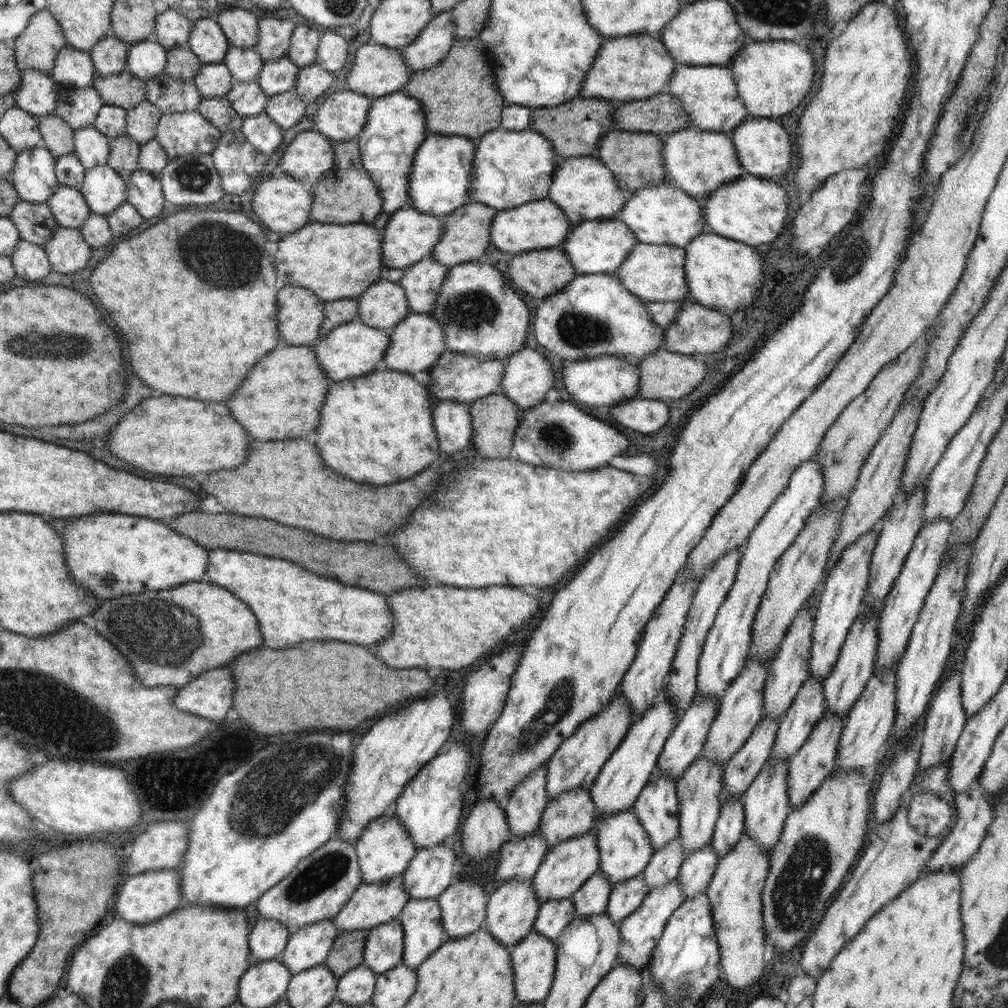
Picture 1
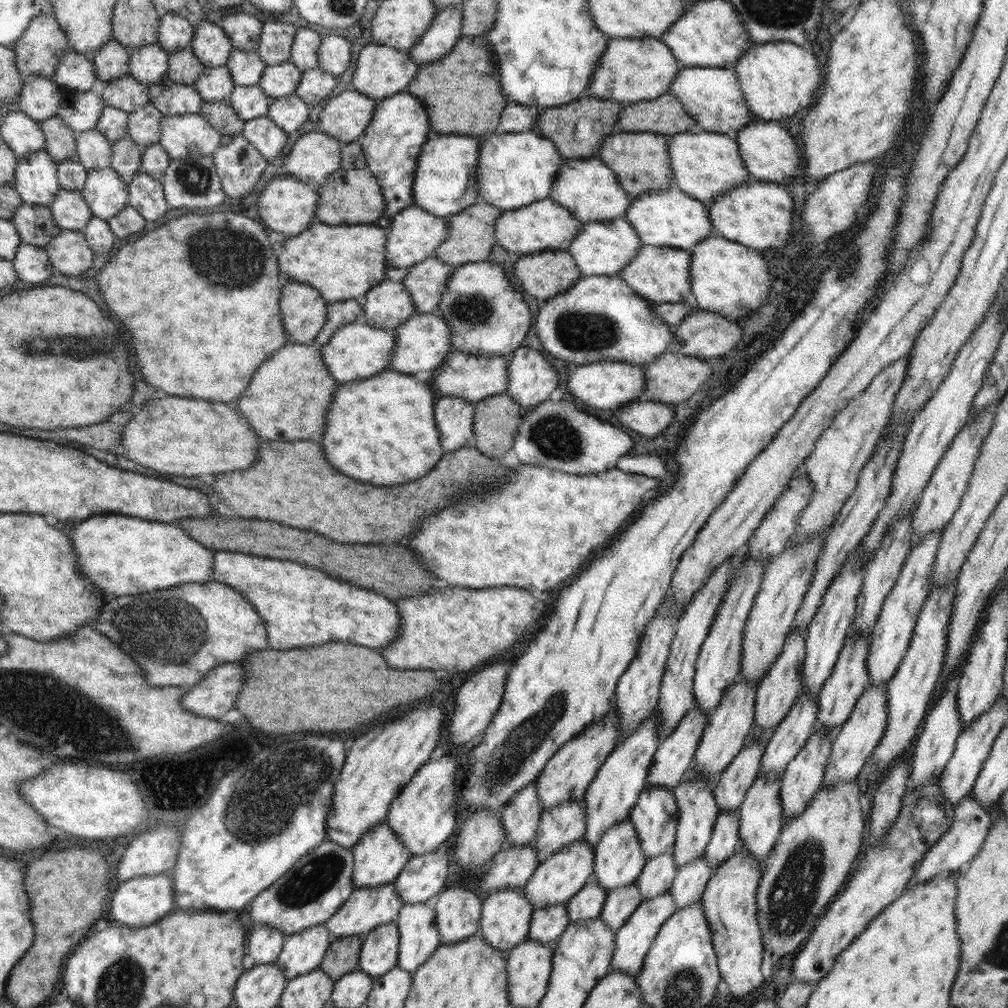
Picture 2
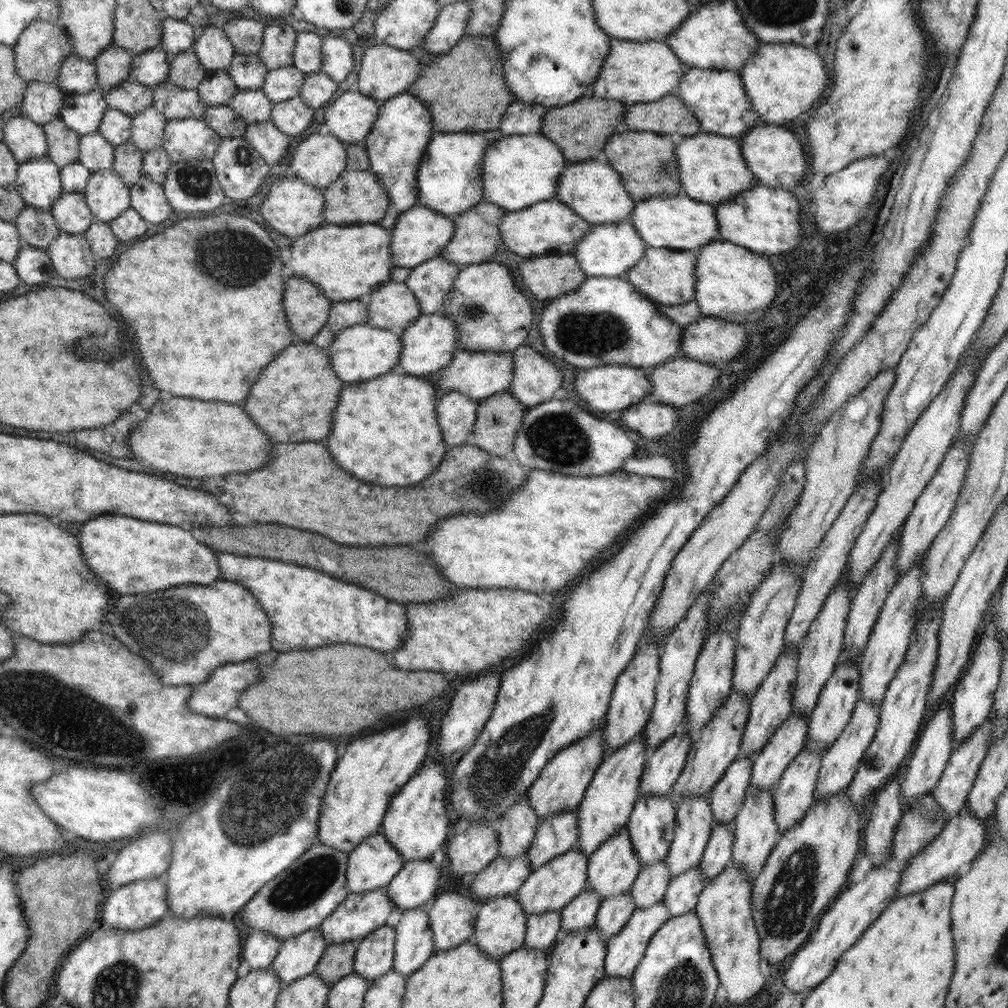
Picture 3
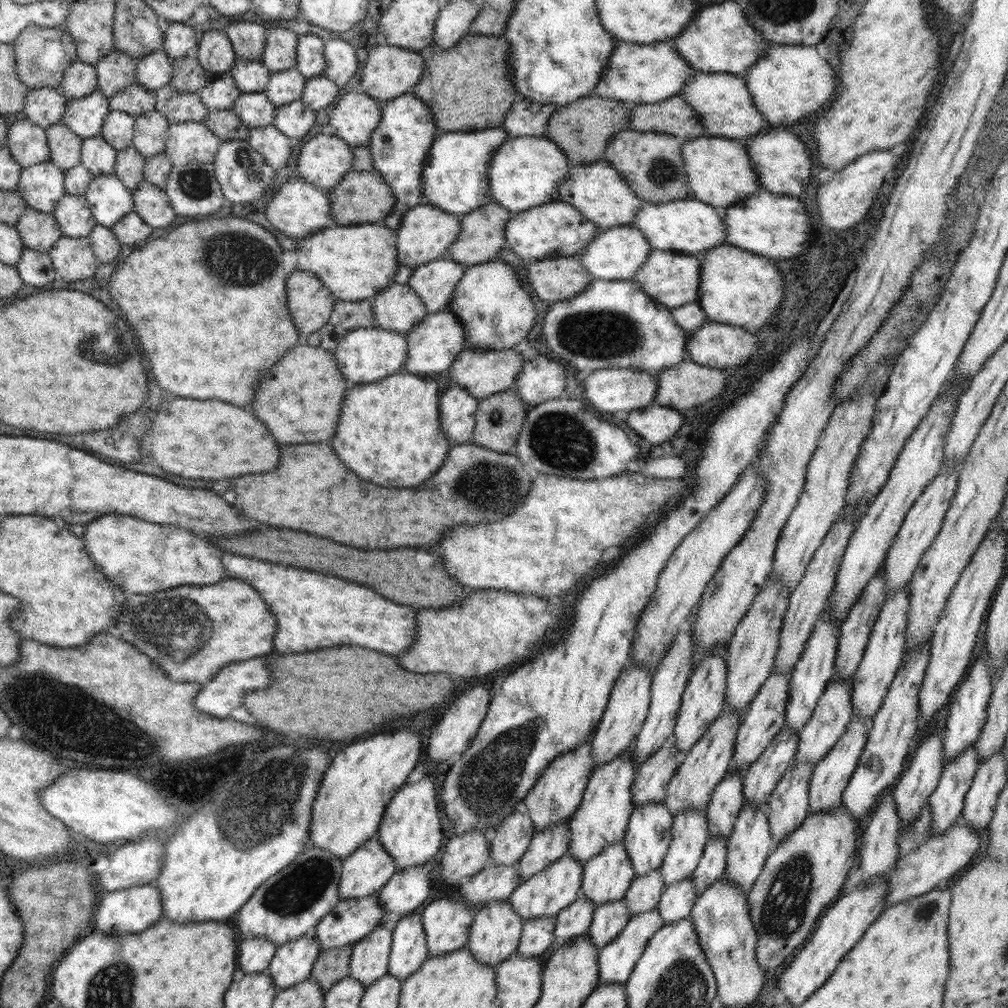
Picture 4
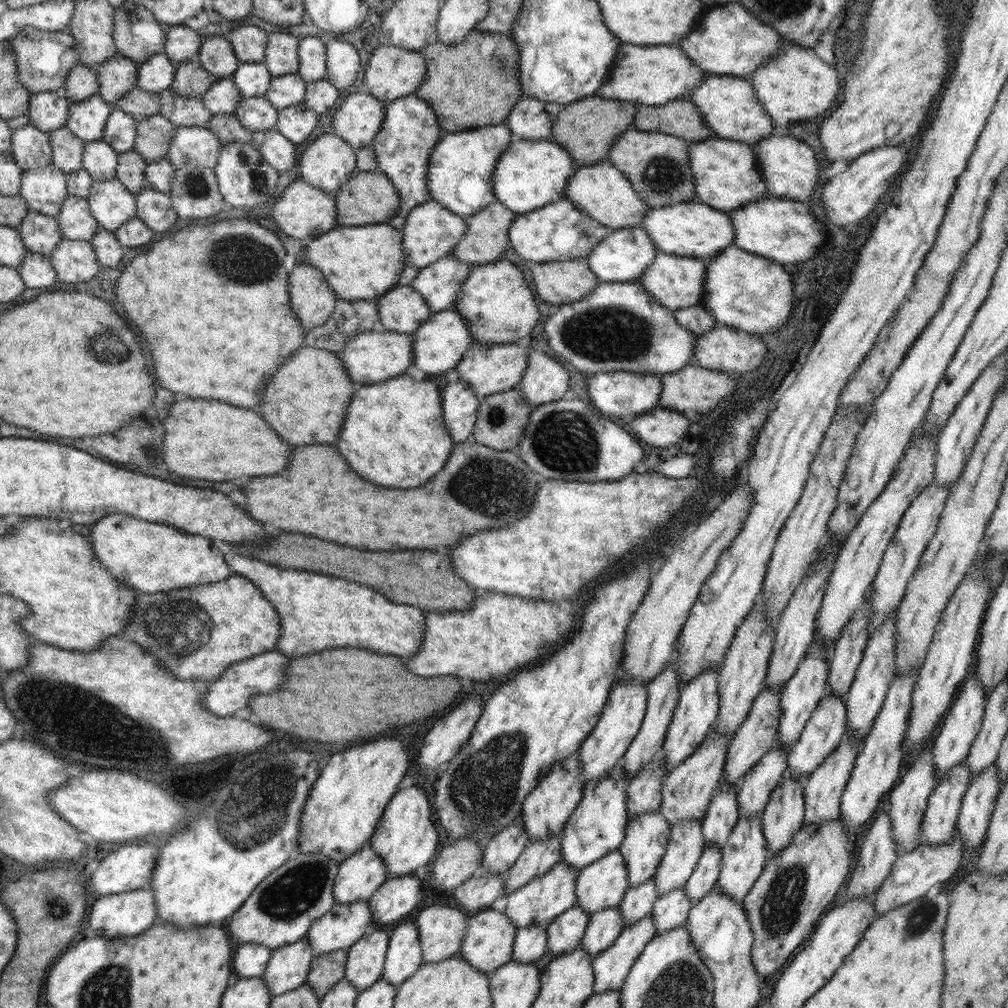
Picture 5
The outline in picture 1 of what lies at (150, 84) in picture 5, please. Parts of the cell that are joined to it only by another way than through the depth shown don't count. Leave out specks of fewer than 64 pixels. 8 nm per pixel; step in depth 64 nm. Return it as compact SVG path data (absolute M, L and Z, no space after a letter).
M153 38L130 45L127 68L136 78L146 81L160 74L167 65L167 49Z

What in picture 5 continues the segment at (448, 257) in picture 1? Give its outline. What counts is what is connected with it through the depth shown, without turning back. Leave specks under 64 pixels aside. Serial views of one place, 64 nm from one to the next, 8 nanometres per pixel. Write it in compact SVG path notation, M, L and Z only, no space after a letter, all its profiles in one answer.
M498 199L476 214L467 216L464 218L467 226L466 232L463 239L453 249L451 256L471 266L483 265L494 262L496 258L502 258L506 248L509 248L509 228L516 217L517 214L506 208Z

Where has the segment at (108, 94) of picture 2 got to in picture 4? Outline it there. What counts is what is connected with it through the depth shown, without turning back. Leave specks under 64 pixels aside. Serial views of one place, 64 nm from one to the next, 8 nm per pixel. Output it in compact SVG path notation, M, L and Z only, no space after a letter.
M132 82L108 100L111 110L127 113L136 119L155 110L156 95L154 90Z

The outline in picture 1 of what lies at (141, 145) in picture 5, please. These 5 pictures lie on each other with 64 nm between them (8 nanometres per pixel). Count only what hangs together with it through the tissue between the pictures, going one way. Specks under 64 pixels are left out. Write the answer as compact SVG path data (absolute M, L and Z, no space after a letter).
M145 98L134 109L126 111L126 114L125 134L130 135L139 145L155 138L162 113L150 101Z

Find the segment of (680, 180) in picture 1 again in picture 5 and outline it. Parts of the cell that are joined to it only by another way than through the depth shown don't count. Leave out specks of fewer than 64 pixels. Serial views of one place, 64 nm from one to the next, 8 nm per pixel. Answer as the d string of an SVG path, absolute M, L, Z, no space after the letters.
M714 136L689 143L687 151L695 186L695 200L728 214L767 195L766 181L751 145Z

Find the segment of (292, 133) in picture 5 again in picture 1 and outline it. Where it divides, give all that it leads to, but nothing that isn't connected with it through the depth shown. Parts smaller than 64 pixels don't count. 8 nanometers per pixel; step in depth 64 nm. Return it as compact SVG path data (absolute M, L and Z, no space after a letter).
M292 89L284 94L270 96L264 113L281 129L286 129L303 120L302 116L307 112L306 106L296 90Z

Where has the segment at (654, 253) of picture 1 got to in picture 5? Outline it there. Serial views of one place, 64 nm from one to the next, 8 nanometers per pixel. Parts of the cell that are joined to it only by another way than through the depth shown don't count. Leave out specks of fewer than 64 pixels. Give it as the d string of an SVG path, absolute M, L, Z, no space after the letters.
M657 250L654 262L647 268L638 282L654 299L670 311L686 309L701 304L704 295L704 283L707 262L688 256L676 256Z

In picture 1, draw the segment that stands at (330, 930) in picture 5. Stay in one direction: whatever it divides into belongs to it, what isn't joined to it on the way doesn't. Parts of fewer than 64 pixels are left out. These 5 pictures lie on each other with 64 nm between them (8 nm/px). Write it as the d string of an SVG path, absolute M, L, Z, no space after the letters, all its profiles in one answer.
M397 874L390 880L384 880L383 882L362 883L332 920L334 920L334 925L339 928L339 932L360 930L361 928L369 930L372 927L388 923L397 918L409 900L410 896L404 890L402 874Z

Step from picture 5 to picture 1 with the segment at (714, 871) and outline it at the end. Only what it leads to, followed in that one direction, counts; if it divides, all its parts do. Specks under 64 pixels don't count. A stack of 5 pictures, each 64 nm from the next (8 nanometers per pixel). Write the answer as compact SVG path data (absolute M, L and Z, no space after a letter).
M728 797L721 804L720 817L714 827L712 849L718 857L723 858L743 835L744 803L743 797Z

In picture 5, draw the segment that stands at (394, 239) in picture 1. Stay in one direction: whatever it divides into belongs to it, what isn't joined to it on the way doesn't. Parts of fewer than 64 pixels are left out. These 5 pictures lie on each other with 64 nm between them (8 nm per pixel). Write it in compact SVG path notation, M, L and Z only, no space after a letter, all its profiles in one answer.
M435 200L415 206L406 219L403 230L403 263L405 266L424 268L439 258L451 256L455 246L463 239L467 226L463 217L450 212Z

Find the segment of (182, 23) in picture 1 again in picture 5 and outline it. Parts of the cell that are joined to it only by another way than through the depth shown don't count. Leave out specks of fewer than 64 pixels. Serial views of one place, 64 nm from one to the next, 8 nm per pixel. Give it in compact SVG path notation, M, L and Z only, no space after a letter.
M186 25L166 27L167 39L164 52L176 65L190 61L194 54L199 54L204 37Z

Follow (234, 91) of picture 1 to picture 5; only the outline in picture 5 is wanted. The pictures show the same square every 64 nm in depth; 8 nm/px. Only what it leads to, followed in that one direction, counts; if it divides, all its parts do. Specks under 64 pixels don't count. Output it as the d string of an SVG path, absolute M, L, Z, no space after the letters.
M265 96L242 97L234 114L240 124L253 133L274 129L278 118L278 111Z

